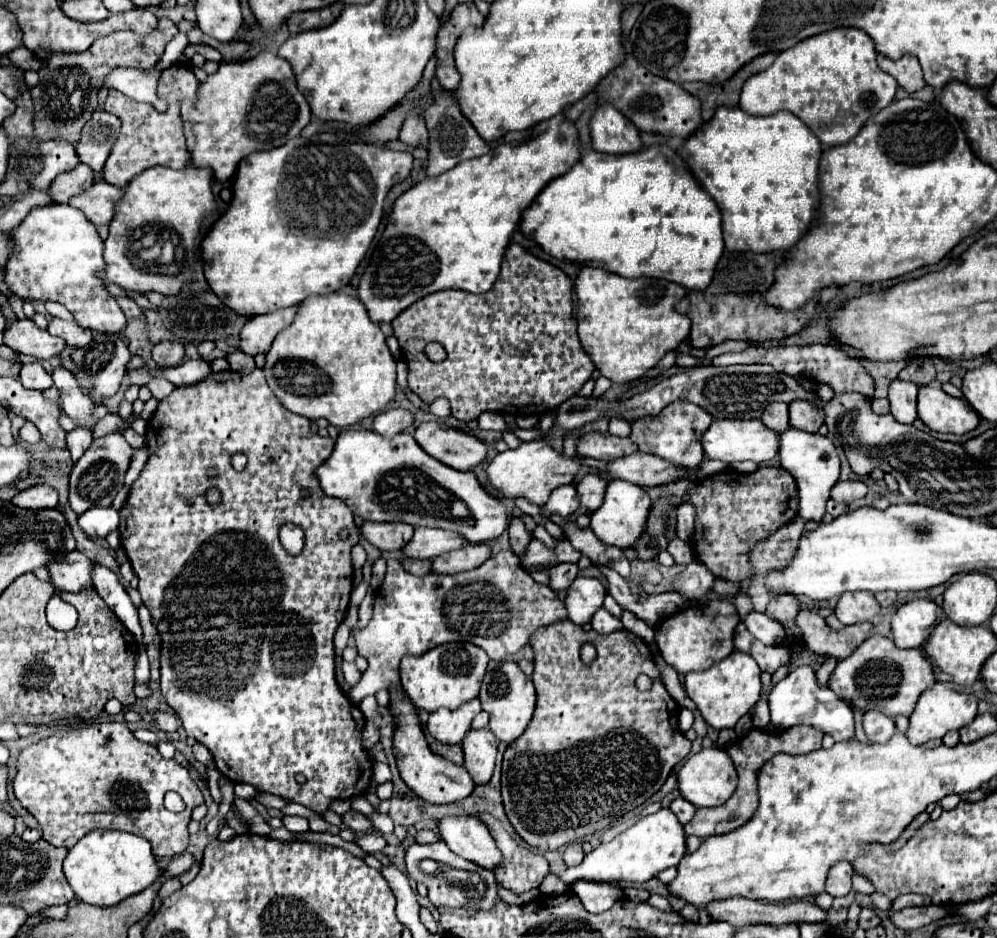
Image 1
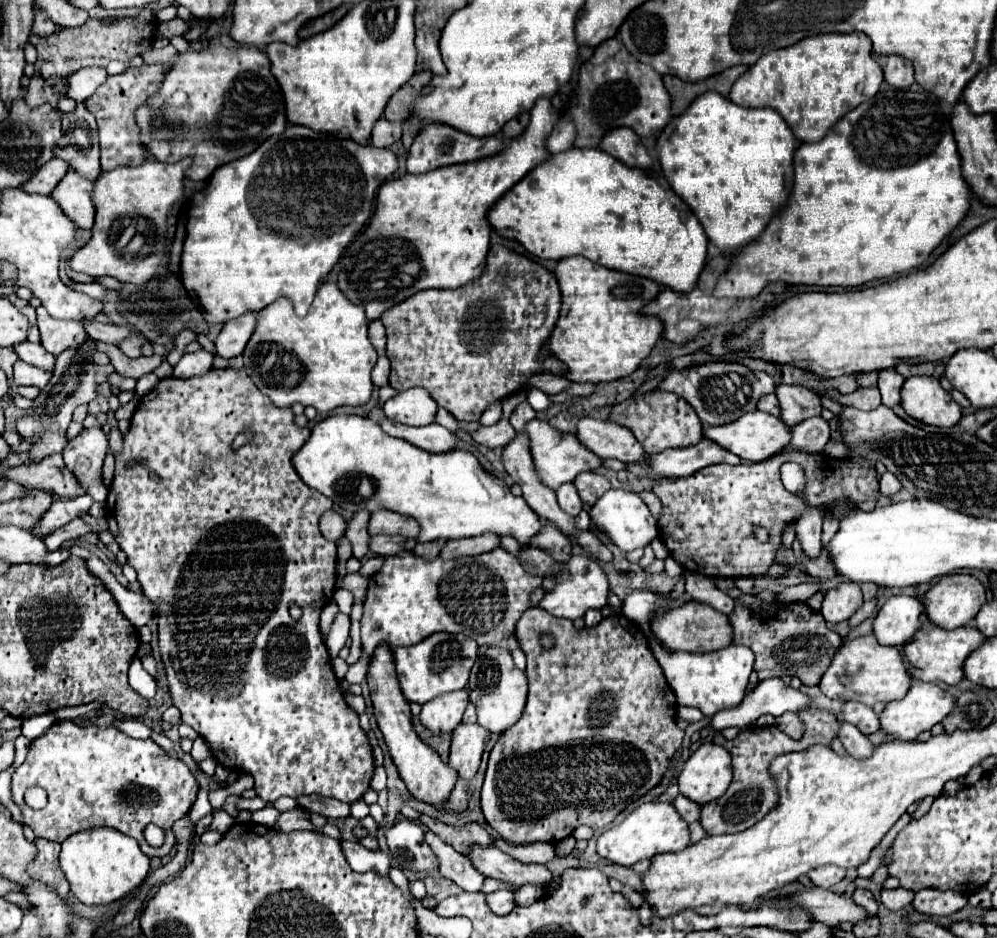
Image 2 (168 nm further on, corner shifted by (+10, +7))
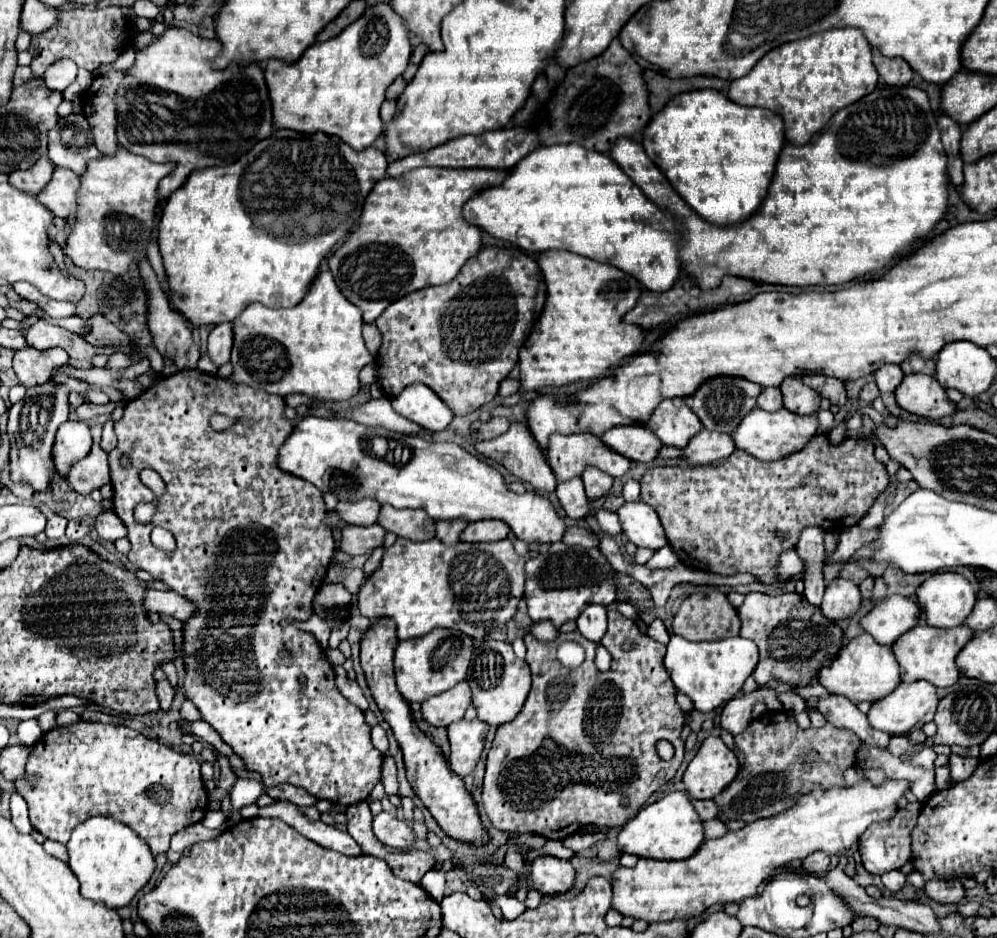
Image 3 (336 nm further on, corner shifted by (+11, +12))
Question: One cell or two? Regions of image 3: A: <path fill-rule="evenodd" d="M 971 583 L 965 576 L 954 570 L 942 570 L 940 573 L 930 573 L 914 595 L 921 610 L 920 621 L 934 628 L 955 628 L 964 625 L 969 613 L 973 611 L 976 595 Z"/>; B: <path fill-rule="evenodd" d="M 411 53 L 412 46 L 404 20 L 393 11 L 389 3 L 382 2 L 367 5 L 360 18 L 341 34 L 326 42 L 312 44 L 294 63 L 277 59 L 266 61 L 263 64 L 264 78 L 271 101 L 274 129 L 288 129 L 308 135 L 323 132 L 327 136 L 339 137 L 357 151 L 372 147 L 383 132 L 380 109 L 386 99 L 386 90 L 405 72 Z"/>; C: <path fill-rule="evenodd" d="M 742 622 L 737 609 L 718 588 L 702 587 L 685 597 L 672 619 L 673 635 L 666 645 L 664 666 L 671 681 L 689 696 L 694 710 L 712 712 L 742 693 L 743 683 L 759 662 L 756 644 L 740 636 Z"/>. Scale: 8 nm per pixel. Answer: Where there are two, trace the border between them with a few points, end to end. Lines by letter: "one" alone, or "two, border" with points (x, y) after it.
A: one
B: one
C: two, border (673, 635), (680, 635), (691, 640), (716, 640), (739, 636)

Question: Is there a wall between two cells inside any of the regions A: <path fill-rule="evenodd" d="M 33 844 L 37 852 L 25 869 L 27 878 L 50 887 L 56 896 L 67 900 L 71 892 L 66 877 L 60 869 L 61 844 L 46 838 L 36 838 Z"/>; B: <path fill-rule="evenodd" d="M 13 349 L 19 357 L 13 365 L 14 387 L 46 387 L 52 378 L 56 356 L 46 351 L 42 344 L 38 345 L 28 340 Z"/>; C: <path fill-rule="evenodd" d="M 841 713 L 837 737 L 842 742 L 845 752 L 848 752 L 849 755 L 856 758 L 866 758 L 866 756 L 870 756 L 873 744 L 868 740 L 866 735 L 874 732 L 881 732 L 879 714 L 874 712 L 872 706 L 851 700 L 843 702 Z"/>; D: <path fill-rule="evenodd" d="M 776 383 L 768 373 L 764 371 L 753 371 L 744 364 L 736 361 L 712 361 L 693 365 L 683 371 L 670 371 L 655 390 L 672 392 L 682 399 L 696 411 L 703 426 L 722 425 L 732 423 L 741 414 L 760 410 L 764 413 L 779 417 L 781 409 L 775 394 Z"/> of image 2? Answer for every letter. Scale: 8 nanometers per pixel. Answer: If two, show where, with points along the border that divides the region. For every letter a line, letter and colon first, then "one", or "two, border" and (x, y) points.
A: one
B: two, border (19, 358), (33, 366), (52, 372)
C: two, border (839, 719), (852, 723), (865, 736)
D: two, border (774, 393), (764, 394), (756, 403), (757, 409)

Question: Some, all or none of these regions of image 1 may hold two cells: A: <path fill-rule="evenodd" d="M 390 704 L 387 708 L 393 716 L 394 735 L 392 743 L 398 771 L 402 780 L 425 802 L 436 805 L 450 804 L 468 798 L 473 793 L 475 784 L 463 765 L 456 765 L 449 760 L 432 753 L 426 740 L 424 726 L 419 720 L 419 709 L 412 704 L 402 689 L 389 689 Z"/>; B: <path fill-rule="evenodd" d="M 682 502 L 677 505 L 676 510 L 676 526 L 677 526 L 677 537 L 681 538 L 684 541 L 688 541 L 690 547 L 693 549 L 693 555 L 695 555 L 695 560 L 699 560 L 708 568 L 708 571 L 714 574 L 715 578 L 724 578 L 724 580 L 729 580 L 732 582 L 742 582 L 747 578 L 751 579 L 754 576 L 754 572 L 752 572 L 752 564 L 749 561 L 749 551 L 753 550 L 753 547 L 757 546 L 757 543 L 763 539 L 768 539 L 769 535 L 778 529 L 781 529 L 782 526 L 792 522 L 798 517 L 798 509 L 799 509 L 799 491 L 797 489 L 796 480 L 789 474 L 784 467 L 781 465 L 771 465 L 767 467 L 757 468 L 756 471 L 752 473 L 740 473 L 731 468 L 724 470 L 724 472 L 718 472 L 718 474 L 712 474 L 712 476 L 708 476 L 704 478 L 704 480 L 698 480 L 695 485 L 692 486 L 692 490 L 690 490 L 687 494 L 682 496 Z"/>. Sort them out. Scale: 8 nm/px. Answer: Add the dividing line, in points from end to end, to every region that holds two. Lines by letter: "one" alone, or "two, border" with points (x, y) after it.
A: one
B: two, border (681, 503), (688, 502), (694, 510), (693, 530), (688, 540)

